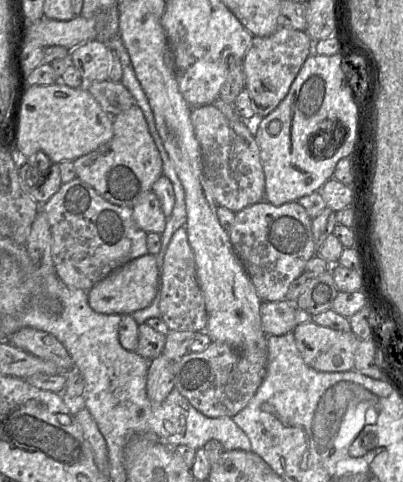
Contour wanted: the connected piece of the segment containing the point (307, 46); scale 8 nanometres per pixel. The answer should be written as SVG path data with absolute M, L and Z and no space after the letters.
M280 26L273 34L269 36L253 36L251 45L243 58L243 64L245 88L250 94L252 107L256 114L256 120L270 114L286 97L292 82L294 81L307 57L309 55L317 55L315 53L315 43L317 41L318 40L312 40L306 31L296 30L285 26Z

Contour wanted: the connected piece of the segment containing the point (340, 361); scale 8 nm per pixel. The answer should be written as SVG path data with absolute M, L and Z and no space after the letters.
M312 321L293 330L297 349L306 365L319 372L354 369L354 355L360 339L352 332L320 326Z

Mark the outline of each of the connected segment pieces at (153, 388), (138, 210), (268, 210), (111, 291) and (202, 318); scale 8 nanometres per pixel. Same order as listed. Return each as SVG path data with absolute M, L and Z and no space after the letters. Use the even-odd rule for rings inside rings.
M163 354L149 361L146 393L152 403L162 403L174 388L174 362Z
M151 190L132 207L132 217L143 231L162 234L167 217L164 215L156 194Z
M263 200L236 213L230 241L263 302L284 300L290 284L316 255L312 220L298 201L274 206Z
M147 253L118 267L87 291L88 304L96 313L127 315L146 308L156 295L156 255Z
M185 226L180 227L172 235L164 255L159 310L161 319L171 331L204 332L206 330L208 315L205 299L198 282L195 255Z

